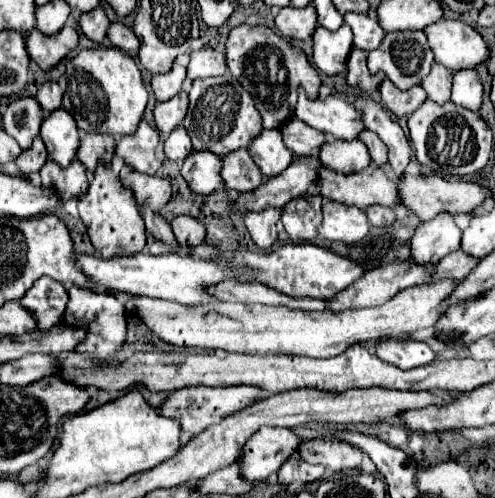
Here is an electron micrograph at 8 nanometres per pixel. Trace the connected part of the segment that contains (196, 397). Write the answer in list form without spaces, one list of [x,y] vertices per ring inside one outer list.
[[[189,386],[175,390],[167,396],[167,400],[161,406],[161,412],[169,418],[177,418],[181,422],[181,428],[185,436],[195,436],[203,432],[207,426],[217,424],[223,416],[229,416],[231,412],[241,410],[241,400],[243,408],[249,404],[255,404],[259,400],[261,388],[257,386],[219,386],[219,388],[209,388],[209,386]]]

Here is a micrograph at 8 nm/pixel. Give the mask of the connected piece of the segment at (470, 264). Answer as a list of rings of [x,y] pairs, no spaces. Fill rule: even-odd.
[[[461,250],[451,252],[443,260],[439,260],[439,266],[437,266],[437,272],[435,272],[433,280],[441,280],[441,278],[463,278],[477,264],[479,264],[479,260],[475,260],[473,256],[467,256],[467,252],[461,252]],[[441,264],[445,268],[441,268]]]

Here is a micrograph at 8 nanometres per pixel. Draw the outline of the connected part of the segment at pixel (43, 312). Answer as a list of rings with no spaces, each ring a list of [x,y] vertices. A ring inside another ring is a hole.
[[[43,276],[33,284],[33,288],[25,292],[23,300],[19,302],[37,316],[39,328],[51,328],[63,320],[67,300],[69,296],[63,284]]]

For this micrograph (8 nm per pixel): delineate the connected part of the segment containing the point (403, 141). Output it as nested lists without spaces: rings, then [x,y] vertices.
[[[355,96],[353,104],[355,104],[355,108],[359,108],[363,112],[365,128],[377,132],[379,138],[385,142],[385,146],[389,150],[389,164],[391,164],[393,172],[401,178],[401,174],[411,158],[411,146],[409,146],[409,140],[407,140],[403,128],[399,126],[399,122],[395,118],[391,118],[391,114],[379,102],[375,102],[369,96]]]

